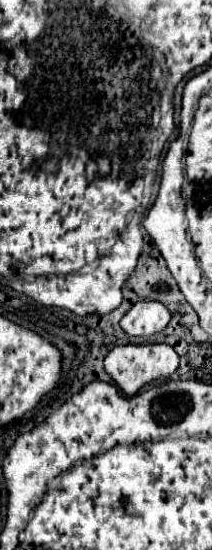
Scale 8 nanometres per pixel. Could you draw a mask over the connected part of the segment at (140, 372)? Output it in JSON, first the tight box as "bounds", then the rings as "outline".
{"bounds":[105,343,179,395],"outline":[[[153,343],[153,345],[121,345],[113,347],[111,353],[105,357],[105,369],[115,379],[115,383],[123,389],[125,395],[135,395],[143,385],[167,379],[179,367],[179,355],[167,343]]]}

